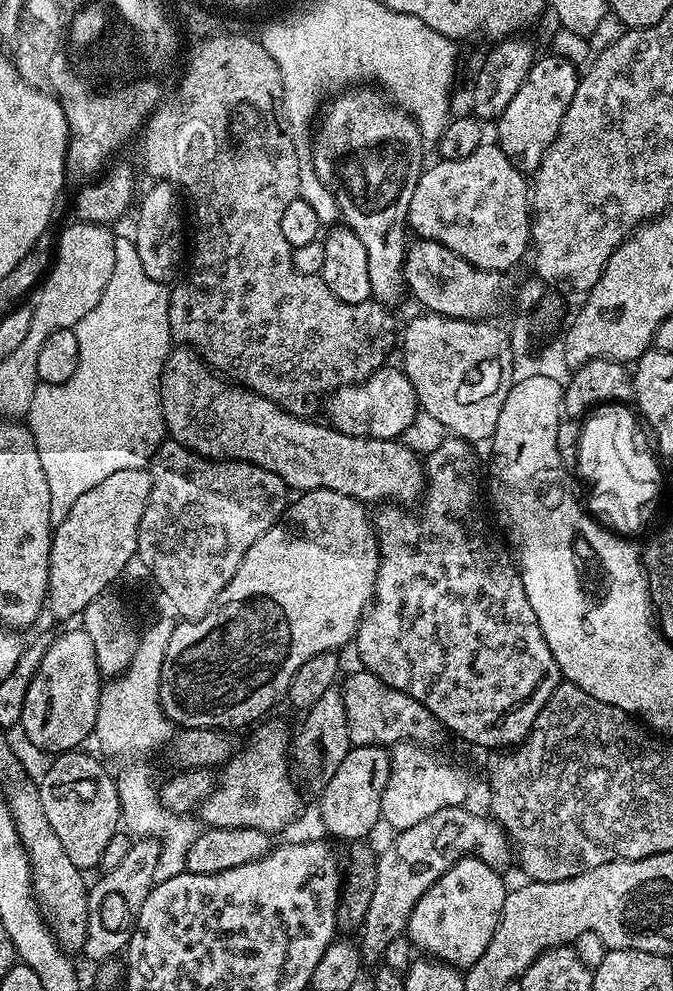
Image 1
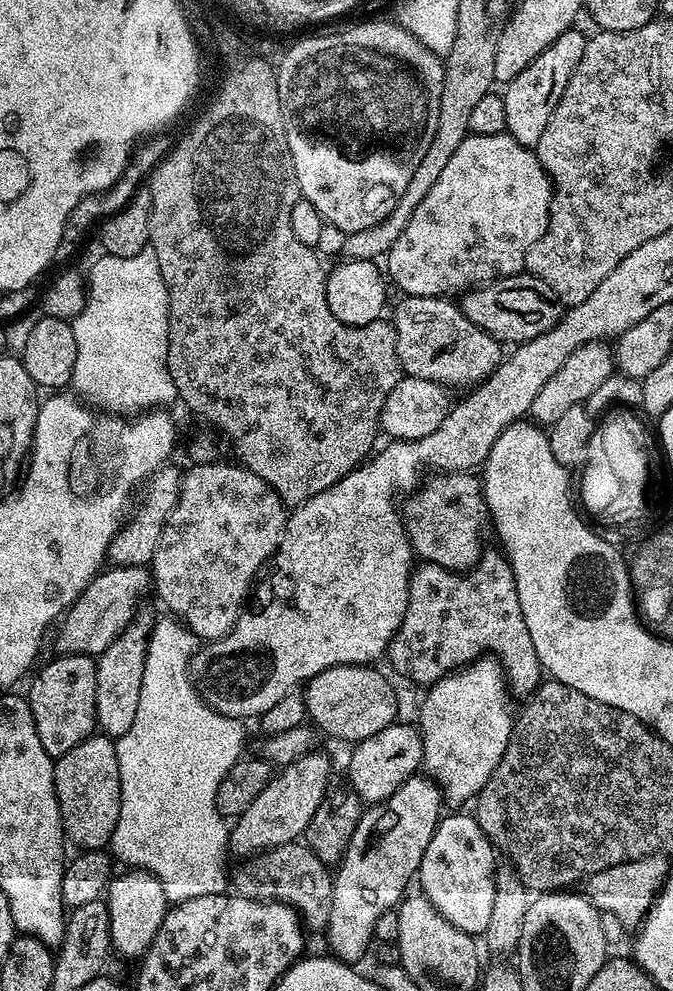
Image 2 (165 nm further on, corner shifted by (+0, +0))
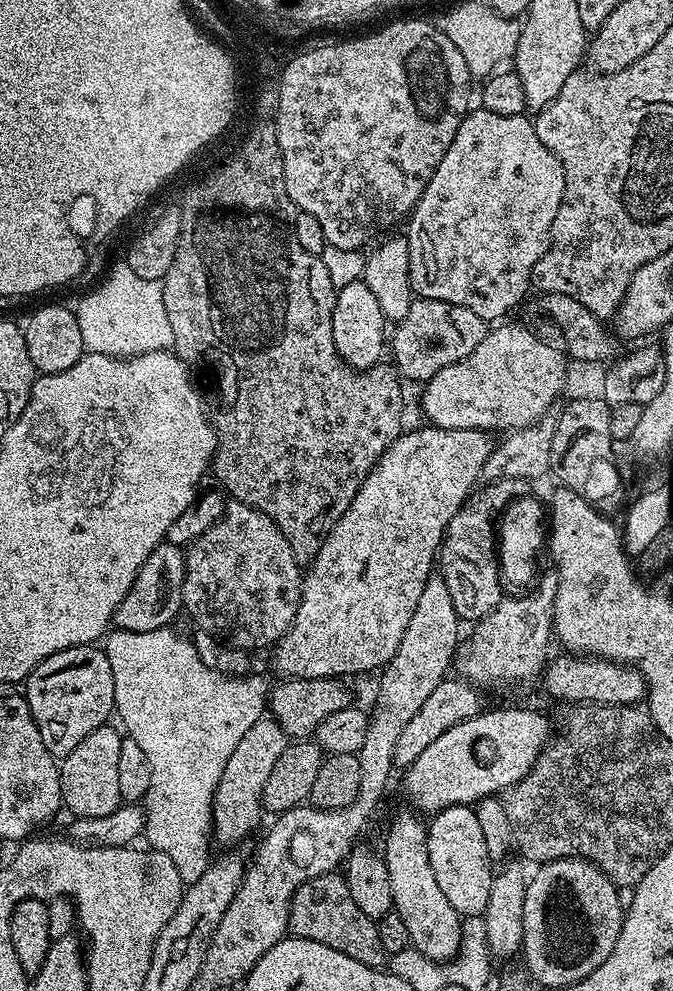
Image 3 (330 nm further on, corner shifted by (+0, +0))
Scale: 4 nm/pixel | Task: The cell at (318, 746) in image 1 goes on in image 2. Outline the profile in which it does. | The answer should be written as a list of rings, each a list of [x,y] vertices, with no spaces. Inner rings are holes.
[[[320,750],[308,752],[302,758],[283,765],[273,775],[266,790],[262,790],[262,794],[258,794],[258,798],[246,806],[243,814],[235,817],[228,833],[227,851],[239,858],[252,858],[267,852],[269,848],[299,841],[307,833],[310,818],[314,818],[318,802],[322,802],[333,780],[332,764]]]

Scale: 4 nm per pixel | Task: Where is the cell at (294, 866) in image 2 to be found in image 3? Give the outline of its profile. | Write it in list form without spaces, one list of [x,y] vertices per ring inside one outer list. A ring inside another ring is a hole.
[[[339,871],[324,873],[312,881],[306,881],[289,902],[288,932],[291,935],[322,942],[322,946],[330,946],[330,950],[338,950],[346,954],[346,958],[354,958],[354,962],[383,969],[386,954],[378,942],[376,925],[377,921],[358,910],[358,902],[354,902],[350,894],[347,879]]]

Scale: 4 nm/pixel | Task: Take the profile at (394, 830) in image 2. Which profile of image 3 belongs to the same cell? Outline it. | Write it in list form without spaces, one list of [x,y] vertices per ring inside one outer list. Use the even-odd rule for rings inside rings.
[[[498,708],[450,726],[414,763],[407,765],[404,792],[421,813],[435,814],[459,804],[475,805],[477,800],[502,794],[534,766],[540,751],[550,743],[548,720],[532,708]]]

